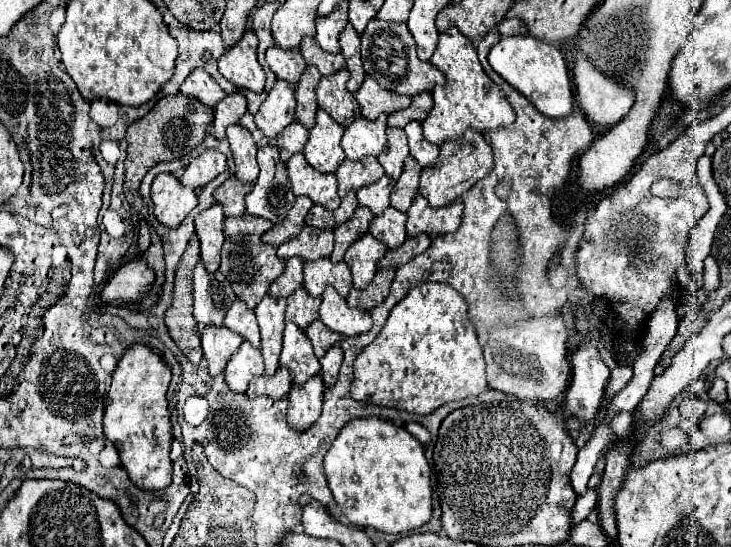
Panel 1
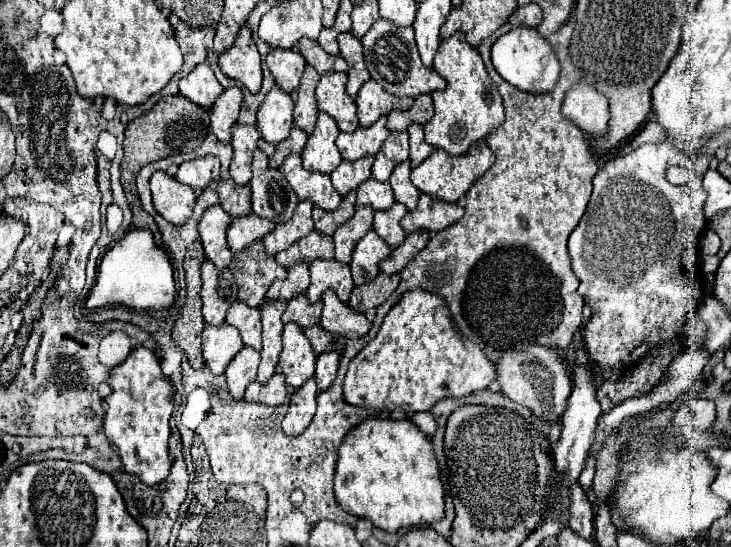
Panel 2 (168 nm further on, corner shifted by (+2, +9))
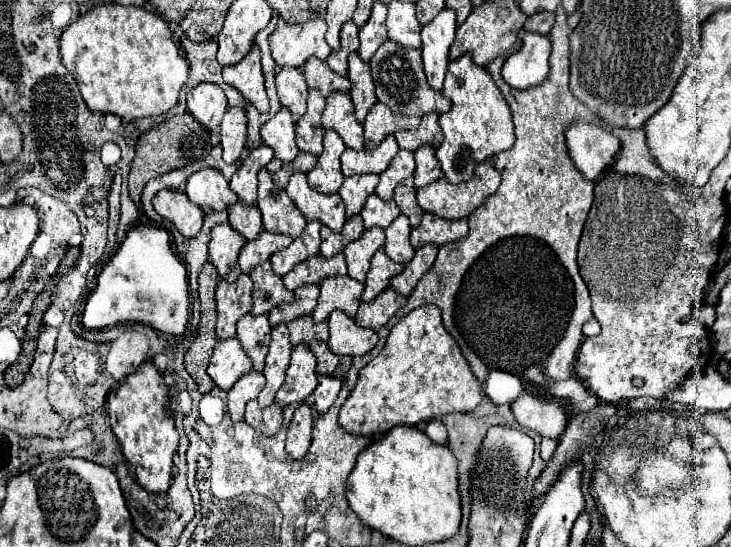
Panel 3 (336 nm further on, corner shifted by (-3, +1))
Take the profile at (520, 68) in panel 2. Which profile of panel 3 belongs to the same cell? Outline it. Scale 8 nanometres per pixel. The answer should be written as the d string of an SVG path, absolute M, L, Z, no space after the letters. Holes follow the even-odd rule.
M525 32L521 48L503 64L503 80L517 90L543 84L549 76L549 54L551 42L547 36Z

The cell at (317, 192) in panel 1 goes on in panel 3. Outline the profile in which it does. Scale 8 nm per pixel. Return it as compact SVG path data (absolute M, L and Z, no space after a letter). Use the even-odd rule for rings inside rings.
M303 172L291 174L285 190L307 222L319 220L321 224L329 226L333 232L341 232L347 218L345 218L345 206L339 194L321 194L313 190L307 184L307 176Z

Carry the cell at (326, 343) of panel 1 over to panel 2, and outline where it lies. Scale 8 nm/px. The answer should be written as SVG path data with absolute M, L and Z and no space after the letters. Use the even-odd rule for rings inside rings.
M320 326L304 328L304 334L306 334L306 338L310 340L312 350L314 350L316 356L322 354L322 352L342 350L344 344L346 344L346 338L344 338L344 336L340 336L340 334L330 334L330 332L326 332L324 328L320 328Z

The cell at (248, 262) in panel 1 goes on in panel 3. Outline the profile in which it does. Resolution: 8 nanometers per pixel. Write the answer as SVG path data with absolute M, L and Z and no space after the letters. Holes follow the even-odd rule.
M265 260L263 264L255 266L249 272L253 280L253 308L251 314L267 314L271 308L291 302L293 292L283 286L281 276L271 270L271 262Z

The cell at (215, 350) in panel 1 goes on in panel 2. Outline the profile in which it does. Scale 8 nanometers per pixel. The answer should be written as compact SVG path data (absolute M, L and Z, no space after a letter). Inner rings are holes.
M228 324L206 326L202 332L202 354L212 374L224 374L226 366L242 350L242 346L244 342L238 330Z

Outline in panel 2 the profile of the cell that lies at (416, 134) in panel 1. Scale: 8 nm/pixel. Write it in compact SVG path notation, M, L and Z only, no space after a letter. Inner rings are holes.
M412 124L408 128L408 136L410 136L410 166L416 168L434 152L434 148L424 142L424 130L420 124Z

